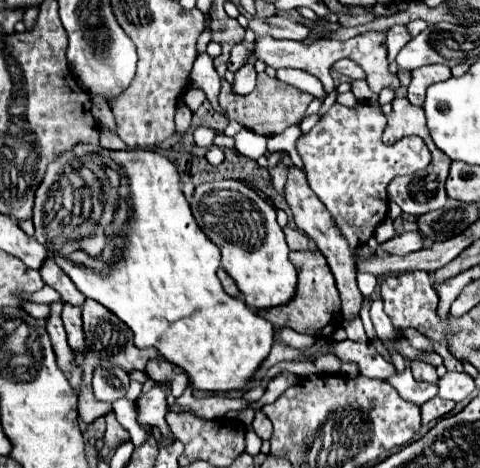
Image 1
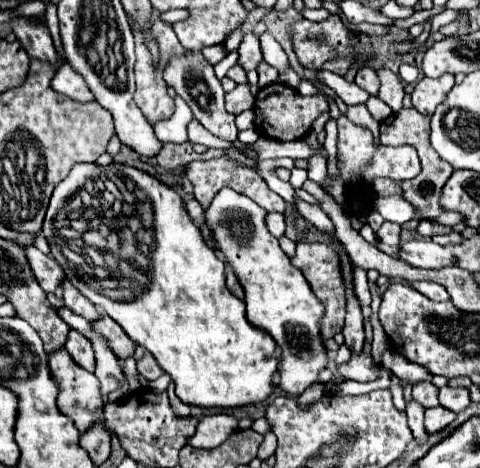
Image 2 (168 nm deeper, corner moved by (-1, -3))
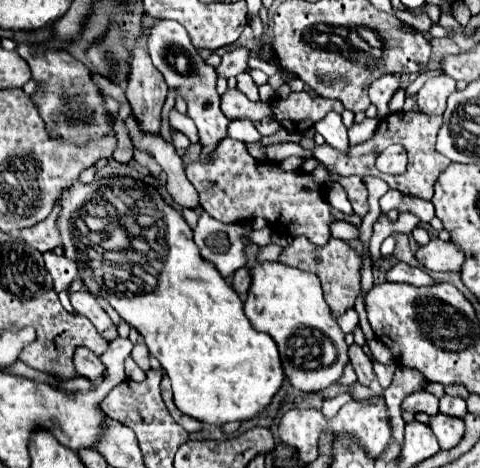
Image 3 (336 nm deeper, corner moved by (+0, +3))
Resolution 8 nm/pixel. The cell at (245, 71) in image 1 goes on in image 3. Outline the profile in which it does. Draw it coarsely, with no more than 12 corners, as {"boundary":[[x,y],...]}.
{"boundary":[[239,88],[221,96],[229,120],[271,118],[265,102],[251,102]]}

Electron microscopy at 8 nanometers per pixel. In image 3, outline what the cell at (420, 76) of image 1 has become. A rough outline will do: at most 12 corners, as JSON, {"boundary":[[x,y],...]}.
{"boundary":[[433,76],[417,92],[419,110],[429,116],[445,112],[455,90],[449,76]]}

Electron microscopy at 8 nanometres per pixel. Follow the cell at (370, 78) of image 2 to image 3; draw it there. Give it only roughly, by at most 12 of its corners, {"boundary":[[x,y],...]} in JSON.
{"boundary":[[385,74],[369,86],[369,98],[379,108],[379,118],[389,114],[391,92],[399,78]]}

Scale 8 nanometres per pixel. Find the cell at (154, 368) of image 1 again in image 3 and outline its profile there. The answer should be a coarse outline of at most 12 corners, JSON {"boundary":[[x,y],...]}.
{"boundary":[[135,344],[131,358],[141,370],[149,370],[149,350]]}

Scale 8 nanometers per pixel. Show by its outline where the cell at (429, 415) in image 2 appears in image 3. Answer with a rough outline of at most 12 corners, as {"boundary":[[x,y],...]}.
{"boundary":[[447,414],[429,420],[443,450],[459,444],[463,420]]}

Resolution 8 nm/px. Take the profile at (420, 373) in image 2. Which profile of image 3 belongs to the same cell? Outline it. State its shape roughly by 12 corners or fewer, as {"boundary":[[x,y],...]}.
{"boundary":[[397,366],[383,392],[393,438],[403,446],[403,418],[399,406],[407,394],[423,388],[425,376],[409,366]]}

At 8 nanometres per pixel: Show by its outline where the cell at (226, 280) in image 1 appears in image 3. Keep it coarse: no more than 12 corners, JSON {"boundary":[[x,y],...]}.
{"boundary":[[243,266],[233,274],[231,286],[245,294],[251,284],[249,270]]}

